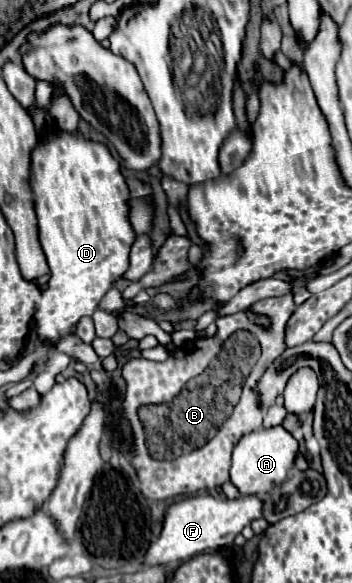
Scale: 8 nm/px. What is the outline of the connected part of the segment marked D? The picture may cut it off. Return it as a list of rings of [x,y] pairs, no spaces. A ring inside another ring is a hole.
[[[61,130],[49,138],[41,138],[33,150],[31,186],[39,218],[39,240],[51,268],[49,288],[43,290],[43,298],[35,310],[35,320],[39,324],[39,338],[57,342],[67,332],[75,332],[75,324],[81,316],[91,316],[97,310],[99,300],[111,288],[113,280],[119,280],[129,268],[129,248],[135,240],[135,232],[127,216],[129,188],[121,176],[119,162],[103,144],[85,140],[81,134],[67,134]]]

